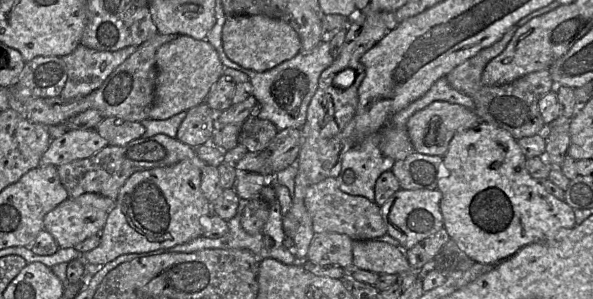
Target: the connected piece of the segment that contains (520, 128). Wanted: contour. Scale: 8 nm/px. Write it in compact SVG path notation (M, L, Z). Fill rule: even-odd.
M518 23L512 26L497 42L456 66L445 76L452 88L473 100L475 113L481 121L503 128L516 140L546 130L547 125L539 112L538 102L546 93L555 89L548 69L529 73L503 85L488 86L482 83L481 76L485 66L506 48L518 27Z

